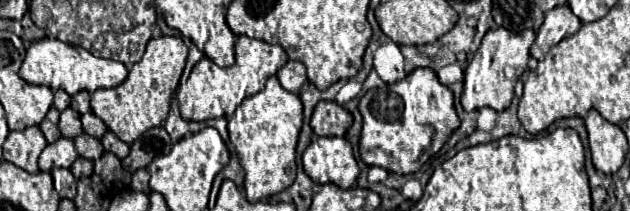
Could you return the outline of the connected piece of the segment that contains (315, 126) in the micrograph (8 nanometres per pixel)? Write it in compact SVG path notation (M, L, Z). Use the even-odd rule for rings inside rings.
M320 101L312 113L310 127L318 137L344 137L352 125L352 115L334 101Z

